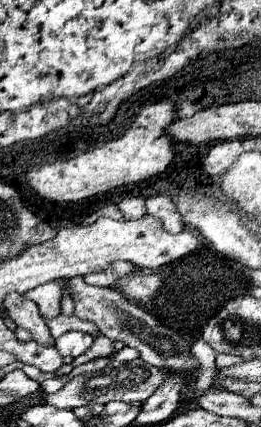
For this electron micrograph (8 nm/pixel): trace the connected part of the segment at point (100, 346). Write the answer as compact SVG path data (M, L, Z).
M100 334L95 337L92 347L84 354L75 358L71 364L73 367L76 367L95 358L108 357L114 352L113 342L108 337Z

